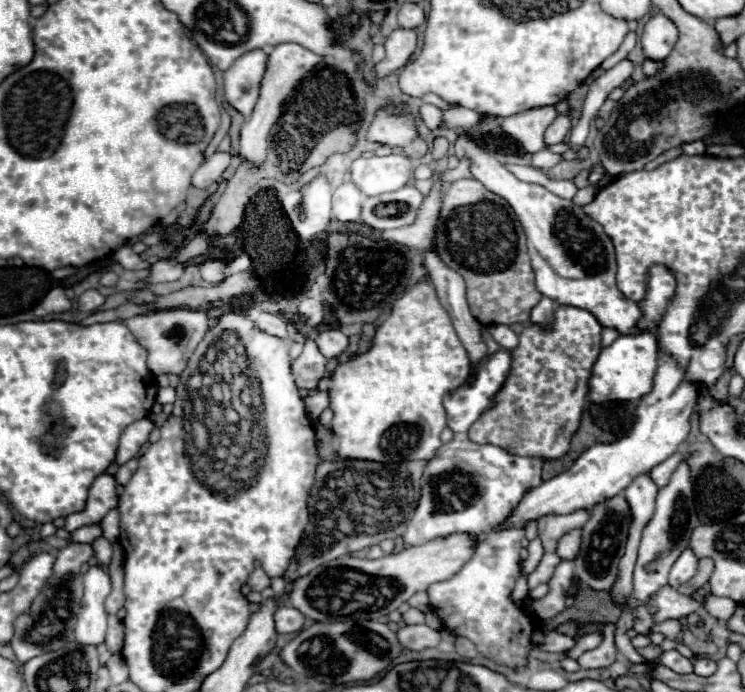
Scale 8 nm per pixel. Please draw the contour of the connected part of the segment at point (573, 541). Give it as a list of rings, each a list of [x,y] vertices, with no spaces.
[[[570,530],[564,534],[564,538],[558,542],[558,554],[562,560],[574,560],[576,554],[580,552],[582,544],[582,532],[580,530]]]

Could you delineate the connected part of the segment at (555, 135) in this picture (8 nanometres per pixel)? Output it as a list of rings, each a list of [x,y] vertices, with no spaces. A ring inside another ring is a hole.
[[[566,110],[562,114],[558,114],[558,118],[552,122],[552,126],[548,128],[546,132],[546,146],[552,146],[552,144],[560,144],[564,142],[564,138],[568,136],[572,128],[572,112]]]

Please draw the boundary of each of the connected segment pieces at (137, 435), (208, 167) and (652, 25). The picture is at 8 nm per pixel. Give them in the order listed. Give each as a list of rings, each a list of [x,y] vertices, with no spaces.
[[[148,418],[140,420],[140,422],[134,422],[130,424],[124,432],[122,432],[122,438],[120,438],[120,446],[118,446],[118,452],[116,452],[116,464],[122,466],[126,464],[130,458],[136,458],[142,444],[148,442],[148,434],[152,430],[152,422]]]
[[[216,154],[210,158],[210,162],[204,162],[198,172],[192,178],[192,184],[196,188],[208,188],[214,182],[218,182],[218,178],[222,176],[222,172],[226,170],[226,162],[230,160],[230,154]]]
[[[656,14],[646,22],[642,32],[642,48],[646,58],[652,60],[668,58],[676,42],[678,42],[678,28],[668,16]]]

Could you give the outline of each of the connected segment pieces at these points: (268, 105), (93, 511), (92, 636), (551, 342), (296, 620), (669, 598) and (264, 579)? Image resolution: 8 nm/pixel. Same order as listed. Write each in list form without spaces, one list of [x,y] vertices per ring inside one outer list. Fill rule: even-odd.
[[[278,44],[270,54],[266,62],[266,72],[260,82],[260,98],[256,102],[256,108],[252,116],[246,120],[240,132],[240,158],[250,166],[250,168],[262,168],[266,162],[268,154],[268,134],[272,126],[280,120],[282,116],[282,104],[286,96],[296,88],[296,84],[320,62],[320,56],[312,54],[310,50],[304,50],[298,44]]]
[[[100,474],[100,478],[96,478],[96,482],[90,486],[86,506],[80,512],[74,512],[74,514],[66,516],[66,526],[64,528],[68,532],[74,532],[82,526],[98,524],[104,518],[104,514],[110,508],[114,508],[116,504],[118,504],[118,498],[116,498],[114,476]]]
[[[92,566],[84,574],[84,598],[74,638],[82,646],[100,646],[106,638],[104,600],[110,594],[110,578],[100,566]]]
[[[558,306],[556,310],[556,330],[552,334],[540,334],[540,330],[532,330],[526,324],[520,334],[520,344],[512,350],[512,368],[502,388],[494,394],[492,406],[472,424],[470,438],[476,444],[496,444],[510,454],[542,458],[542,460],[558,460],[568,448],[574,432],[580,424],[580,414],[588,394],[588,376],[594,360],[600,354],[600,332],[602,326],[588,310],[580,310],[574,306]]]
[[[280,606],[274,612],[274,624],[278,634],[296,634],[304,628],[304,614],[292,606]]]
[[[664,586],[664,590],[660,590],[660,594],[656,594],[656,598],[652,598],[650,604],[654,604],[658,608],[658,612],[652,616],[656,624],[660,624],[664,620],[670,620],[670,618],[688,616],[702,606],[702,602],[698,602],[692,596],[680,594],[672,586]]]
[[[254,570],[248,578],[248,586],[254,590],[254,592],[262,592],[264,588],[270,586],[270,578],[264,574],[264,570]]]

